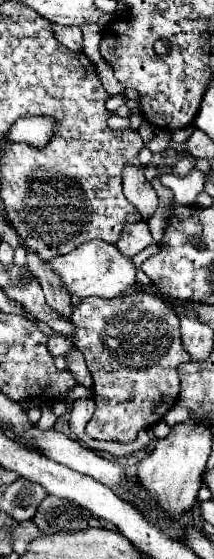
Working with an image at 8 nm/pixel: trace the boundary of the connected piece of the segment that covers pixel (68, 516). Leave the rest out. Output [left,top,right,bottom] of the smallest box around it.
[33,495,89,535]

